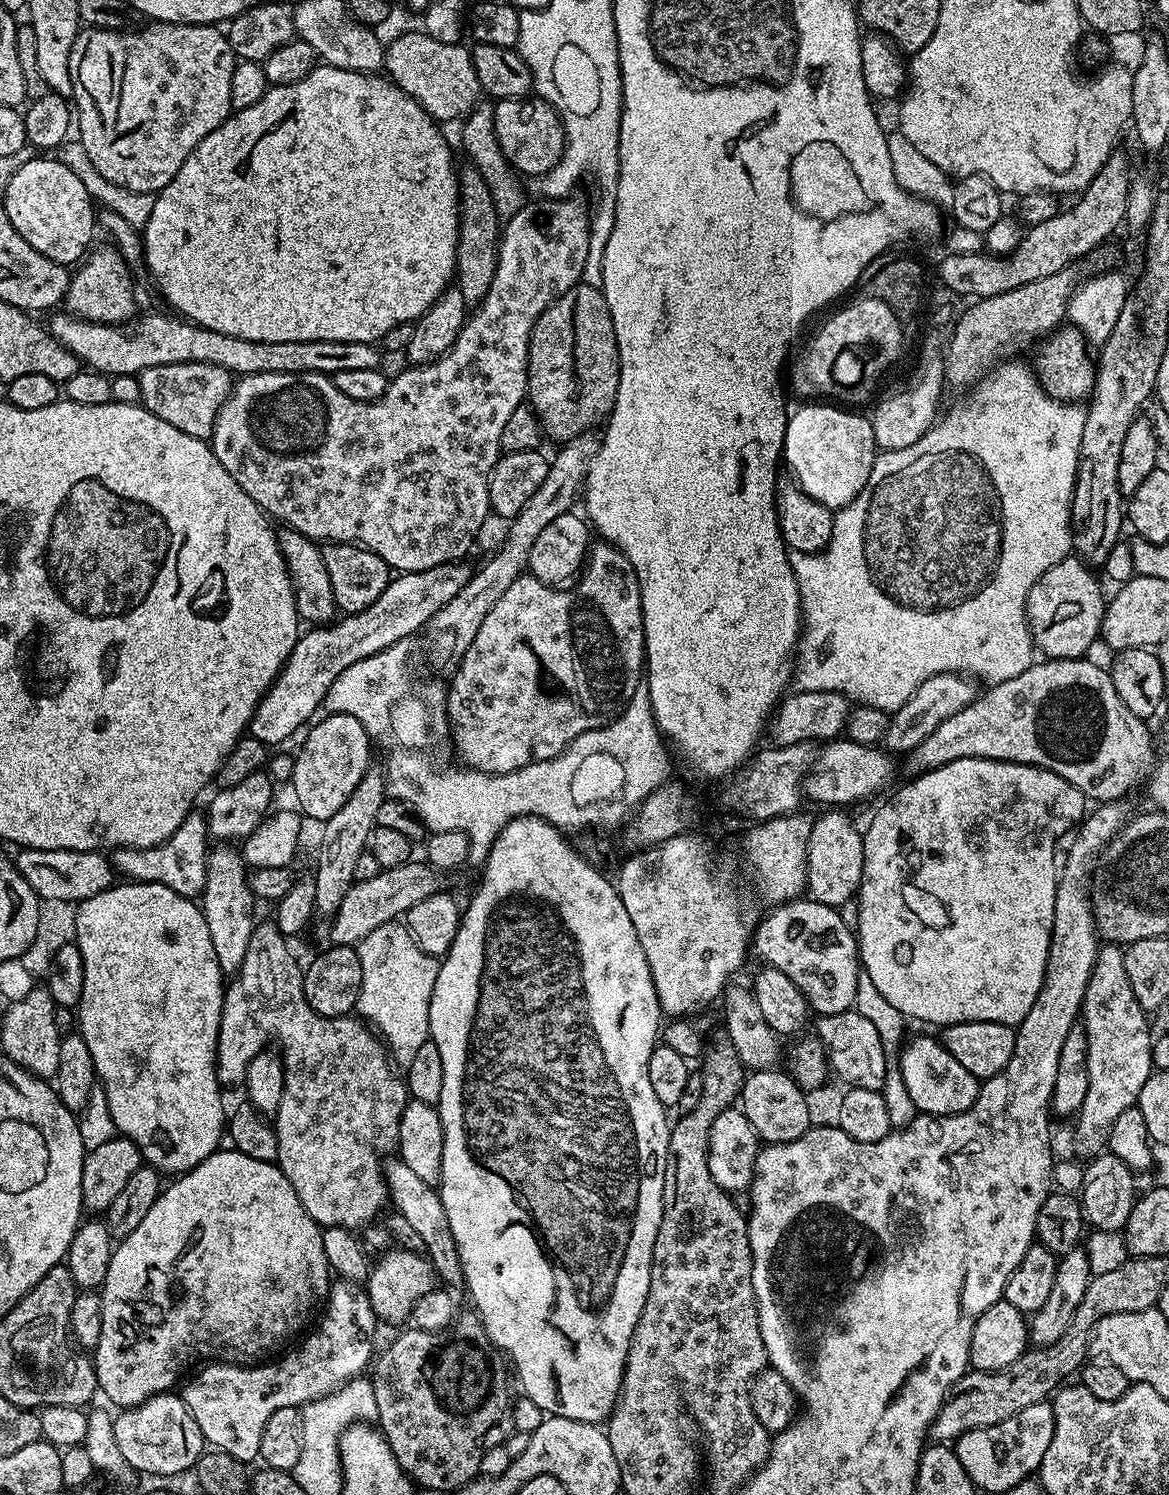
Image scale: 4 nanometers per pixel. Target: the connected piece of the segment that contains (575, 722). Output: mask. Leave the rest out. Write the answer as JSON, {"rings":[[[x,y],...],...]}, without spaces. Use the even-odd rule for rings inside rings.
{"rings":[[[607,542],[593,543],[586,557],[586,567],[578,577],[575,596],[572,592],[564,592],[563,587],[543,584],[536,576],[525,574],[510,582],[506,594],[498,598],[498,602],[486,614],[486,622],[478,626],[478,634],[474,634],[474,642],[470,642],[470,650],[462,658],[458,671],[451,677],[448,693],[448,718],[450,721],[450,739],[454,745],[455,755],[461,765],[476,768],[479,772],[513,772],[522,766],[532,763],[533,760],[549,760],[562,750],[578,734],[586,734],[590,730],[609,724],[623,713],[625,706],[632,703],[632,695],[642,684],[642,669],[644,659],[644,619],[640,613],[640,583],[636,577],[634,566],[622,554],[615,544]],[[572,620],[588,620],[588,628],[572,628]]]}

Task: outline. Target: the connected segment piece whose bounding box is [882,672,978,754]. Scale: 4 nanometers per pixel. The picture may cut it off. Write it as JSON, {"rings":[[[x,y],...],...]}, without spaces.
{"rings":[[[954,672],[926,678],[920,689],[897,712],[891,713],[888,729],[882,741],[883,747],[892,754],[911,752],[913,748],[919,746],[922,738],[934,734],[934,730],[938,730],[938,726],[942,726],[942,722],[946,722],[950,714],[958,714],[958,710],[976,701],[978,688],[975,686],[977,687],[969,677]]]}

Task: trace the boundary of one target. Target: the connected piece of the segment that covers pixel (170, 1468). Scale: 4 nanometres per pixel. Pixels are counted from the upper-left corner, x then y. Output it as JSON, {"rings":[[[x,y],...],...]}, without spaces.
{"rings":[[[161,1394],[151,1396],[136,1408],[125,1408],[114,1416],[114,1433],[125,1459],[127,1467],[133,1472],[145,1472],[148,1476],[176,1476],[179,1472],[195,1469],[200,1456],[206,1451],[206,1441],[202,1430],[198,1430],[198,1422],[194,1422],[194,1414],[184,1405],[183,1395]]]}

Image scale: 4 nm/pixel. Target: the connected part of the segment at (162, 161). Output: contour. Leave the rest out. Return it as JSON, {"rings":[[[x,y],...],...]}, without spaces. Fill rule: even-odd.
{"rings":[[[159,22],[145,23],[141,32],[133,30],[121,30],[118,32],[107,32],[104,28],[81,27],[78,38],[74,38],[74,46],[70,50],[70,82],[72,83],[71,99],[74,101],[74,116],[80,122],[80,136],[78,143],[90,154],[90,162],[94,162],[98,174],[102,178],[110,178],[118,186],[122,186],[131,192],[161,192],[165,186],[172,181],[174,174],[182,170],[182,162],[190,158],[190,154],[222,122],[232,115],[234,109],[230,100],[231,78],[238,63],[238,58],[232,53],[232,47],[227,35],[215,24],[162,24]]]}

